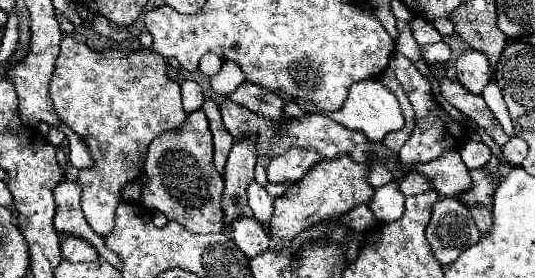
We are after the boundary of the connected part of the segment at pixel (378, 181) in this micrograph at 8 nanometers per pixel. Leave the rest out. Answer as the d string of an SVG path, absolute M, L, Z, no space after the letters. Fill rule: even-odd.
M377 161L377 165L371 165L371 173L369 173L369 183L373 187L381 187L385 183L389 183L393 179L393 173L387 169L385 163Z

